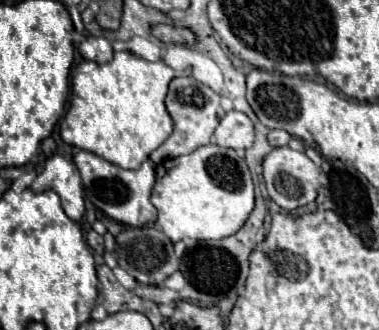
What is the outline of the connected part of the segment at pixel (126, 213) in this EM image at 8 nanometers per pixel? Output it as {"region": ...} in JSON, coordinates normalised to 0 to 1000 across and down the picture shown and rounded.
{"region":[[[214,455],[193,491],[214,521],[224,594],[288,661],[335,685],[404,685],[414,673],[414,630],[398,618],[398,582],[409,558],[409,497],[398,485],[383,485],[361,515],[330,515],[272,485],[266,473]]]}

